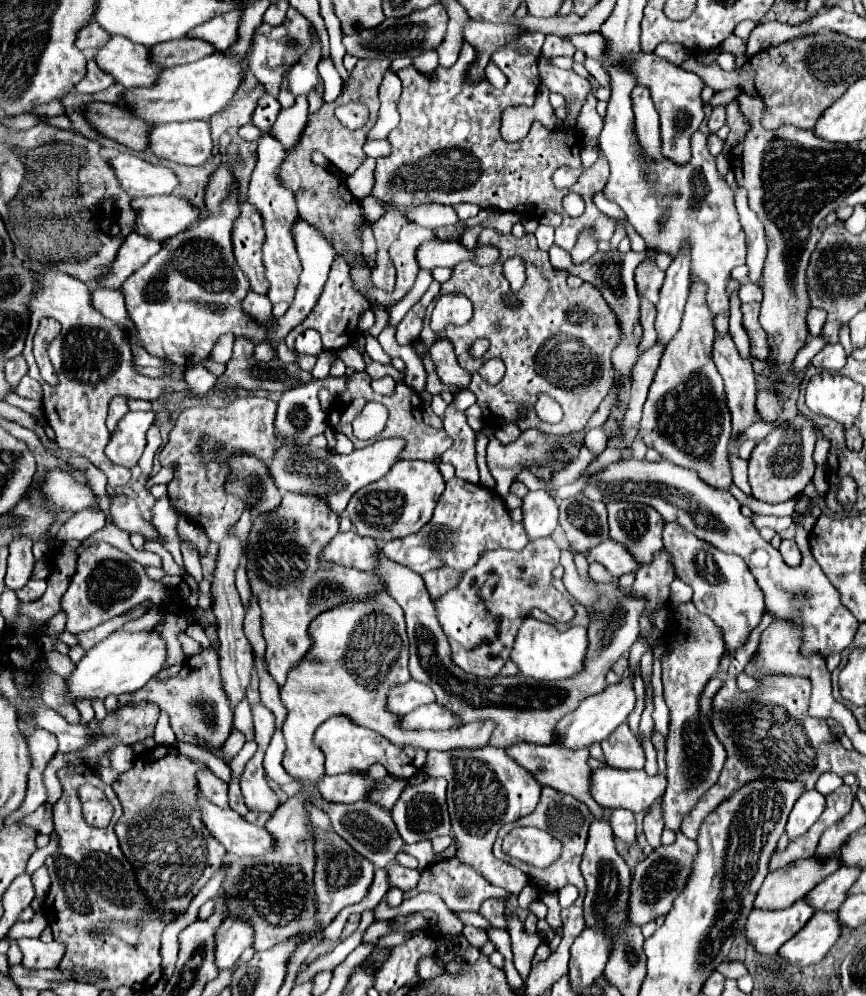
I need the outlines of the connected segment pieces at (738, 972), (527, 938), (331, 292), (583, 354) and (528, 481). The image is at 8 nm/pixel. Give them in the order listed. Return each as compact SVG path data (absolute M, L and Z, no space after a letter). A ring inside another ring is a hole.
M723 962L723 964L719 966L719 972L721 972L725 978L737 980L737 978L741 978L741 976L747 974L747 968L743 966L743 962Z
M517 910L507 912L507 918L509 918L507 932L511 934L511 948L513 948L513 958L515 958L513 962L515 962L517 972L521 974L521 978L527 980L527 976L531 972L531 958L535 954L535 948L541 942L541 936L537 932L531 934L525 930L525 924L519 920Z
M335 258L333 266L331 266L331 272L329 272L329 278L327 278L327 284L315 304L315 308L311 310L311 314L299 324L295 326L289 334L287 334L287 346L289 350L295 350L295 338L307 330L307 328L315 328L321 338L323 338L323 350L339 350L347 344L353 342L355 338L355 332L357 332L357 322L361 318L361 312L369 308L367 306L367 300L363 296L359 296L357 292L353 292L351 288L351 280L349 280L349 270L347 270L347 262L343 258Z
M483 228L475 248L483 248L483 246L495 246L499 250L499 262L497 264L477 266L473 260L463 260L455 268L451 268L453 270L451 278L441 284L441 292L461 292L461 294L465 294L473 302L475 314L465 326L447 328L447 332L439 336L439 338L451 340L459 364L465 370L471 372L473 380L467 388L477 396L477 406L483 410L483 422L487 426L489 426L491 420L495 420L497 424L499 424L499 420L501 422L515 422L521 430L535 428L539 432L549 432L549 434L569 434L569 432L585 430L587 420L593 416L599 402L605 398L605 394L613 386L615 370L613 370L613 364L611 364L611 352L621 340L621 328L619 328L619 322L615 320L615 312L611 312L611 306L607 304L607 300L603 300L603 294L599 292L599 288L595 288L591 284L585 284L581 288L569 288L567 282L565 282L567 272L555 272L555 268L549 262L549 254L537 248L537 242L535 242L533 234L527 234L525 238L515 238L513 234L499 234L493 228ZM513 256L519 256L525 262L525 274L527 274L527 280L525 280L523 288L517 292L517 298L521 300L519 310L509 310L507 306L503 306L497 300L499 294L509 290L509 282L503 276L503 262L513 258ZM475 338L489 338L489 342L491 342L487 354L479 362L475 362L467 354L467 348L469 348L471 340L475 340ZM489 358L501 358L507 366L505 376L499 384L485 382L477 374L477 370L473 370L473 366L479 366L479 364L487 362ZM539 392L547 392L551 398L555 398L561 404L563 420L559 424L549 426L549 424L545 424L537 418L533 404L535 404ZM521 406L527 408L525 418L519 416Z
M527 470L519 472L519 476L517 476L515 480L523 482L529 490L541 490L541 488L545 488L545 486L539 482L539 478L537 478L537 476L533 476L533 474L531 474L531 472L527 472Z

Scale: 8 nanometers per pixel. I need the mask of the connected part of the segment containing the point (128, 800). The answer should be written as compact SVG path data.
M155 746L141 752L135 766L113 784L123 806L123 818L117 822L123 854L133 864L151 904L181 914L225 860L225 848L199 820L199 782L195 774L203 768L207 768L205 762L173 746Z

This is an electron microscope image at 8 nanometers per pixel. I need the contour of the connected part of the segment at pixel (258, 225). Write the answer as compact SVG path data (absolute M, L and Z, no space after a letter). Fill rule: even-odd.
M245 202L241 206L241 216L233 226L233 252L239 262L239 268L247 274L251 282L251 290L257 294L267 294L267 280L263 276L263 262L261 262L263 240L265 230L261 214L249 202Z

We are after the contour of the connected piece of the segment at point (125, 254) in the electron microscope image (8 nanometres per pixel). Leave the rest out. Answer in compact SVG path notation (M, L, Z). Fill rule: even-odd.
M131 232L125 238L125 242L121 244L117 258L111 266L111 272L97 282L105 288L119 288L123 284L123 280L127 280L127 276L131 276L131 272L141 268L151 256L155 256L155 252L159 252L159 246L161 246L161 242L149 240L147 236L139 236L137 232Z

